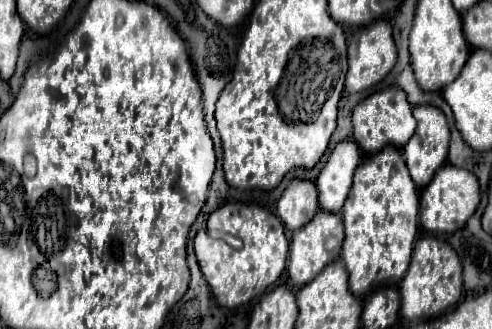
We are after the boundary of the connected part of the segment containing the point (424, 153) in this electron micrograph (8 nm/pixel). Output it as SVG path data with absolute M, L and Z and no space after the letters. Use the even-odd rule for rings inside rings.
M418 105L412 109L418 121L416 133L402 147L410 177L418 187L428 185L438 167L446 163L448 155L448 123L444 113L434 105Z

